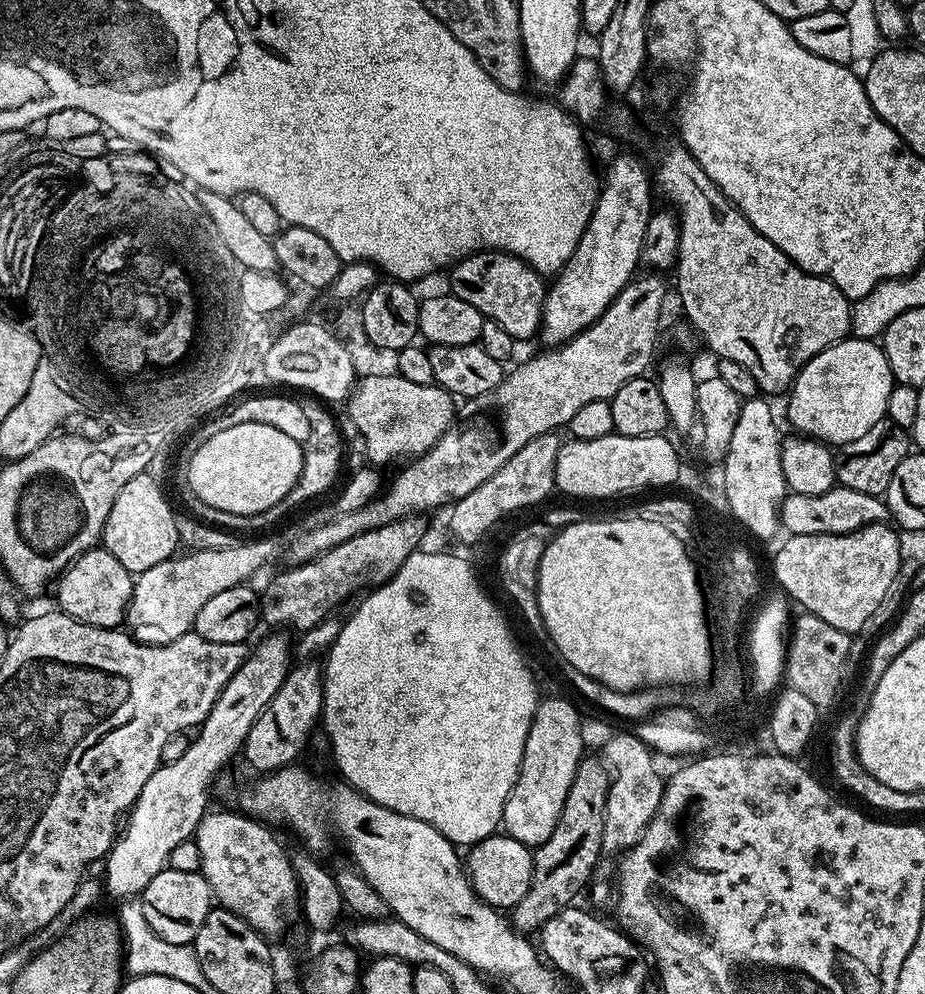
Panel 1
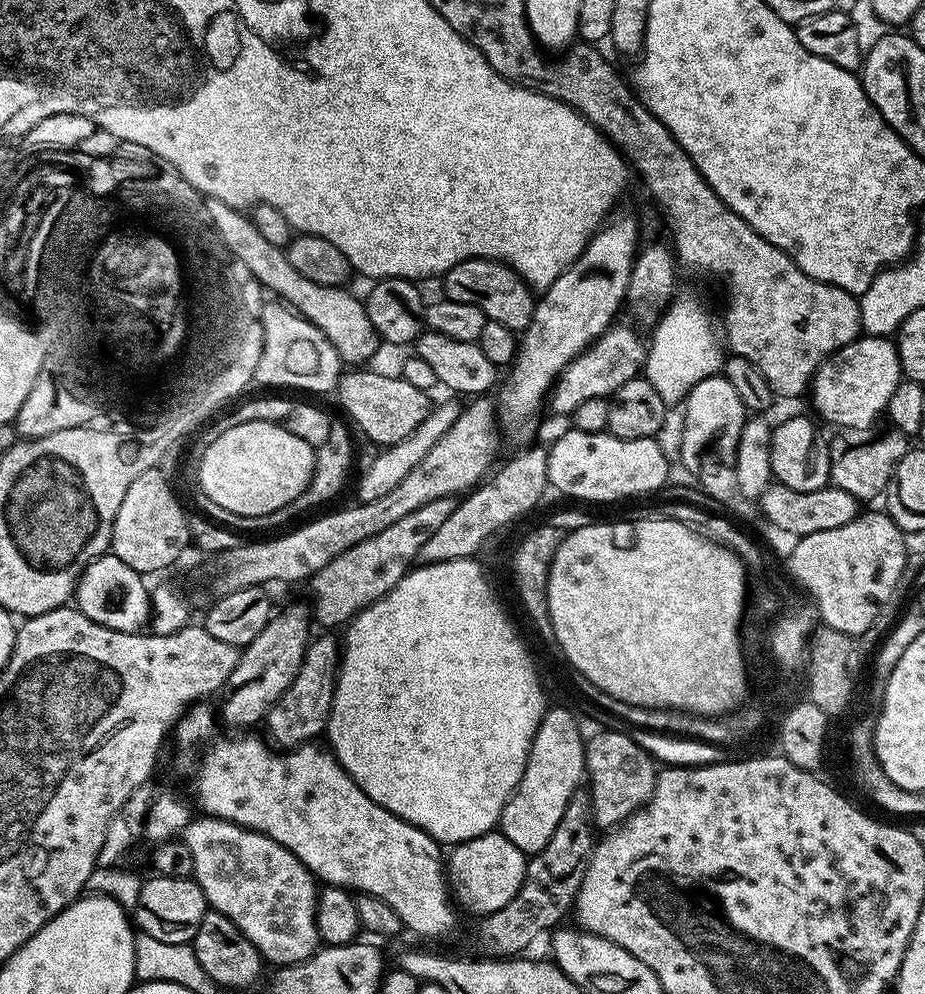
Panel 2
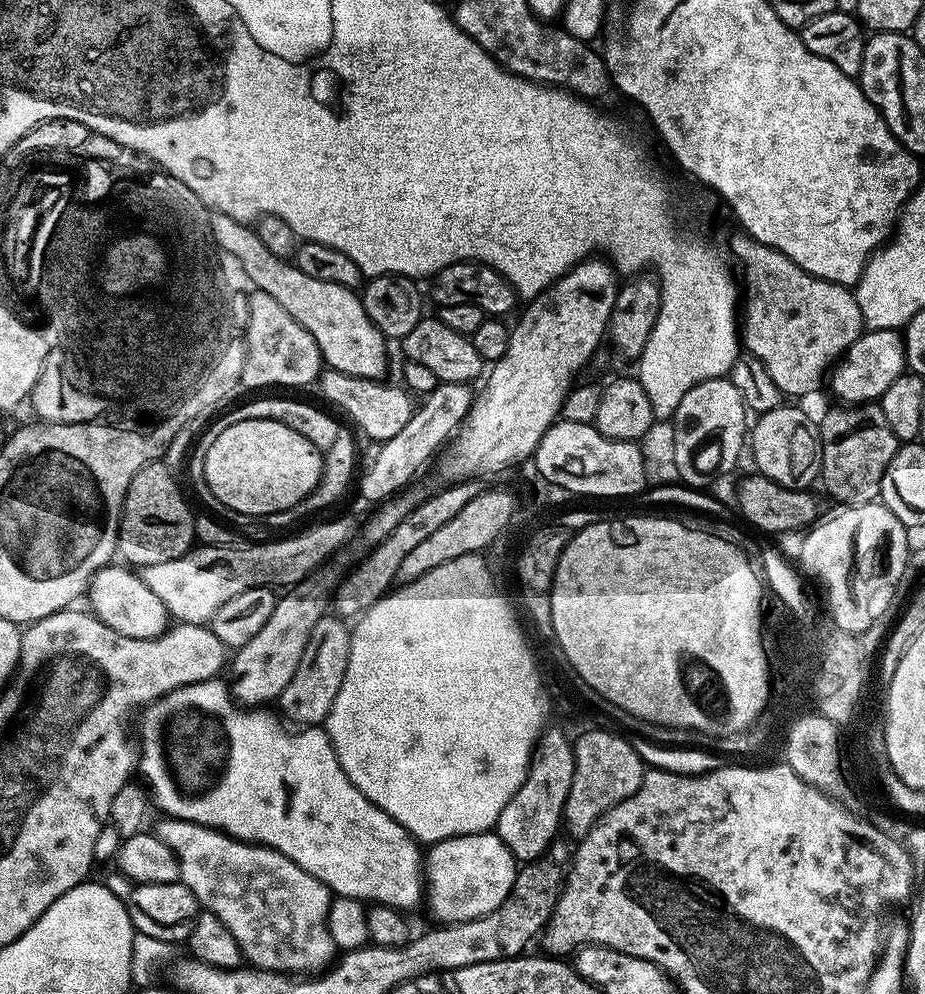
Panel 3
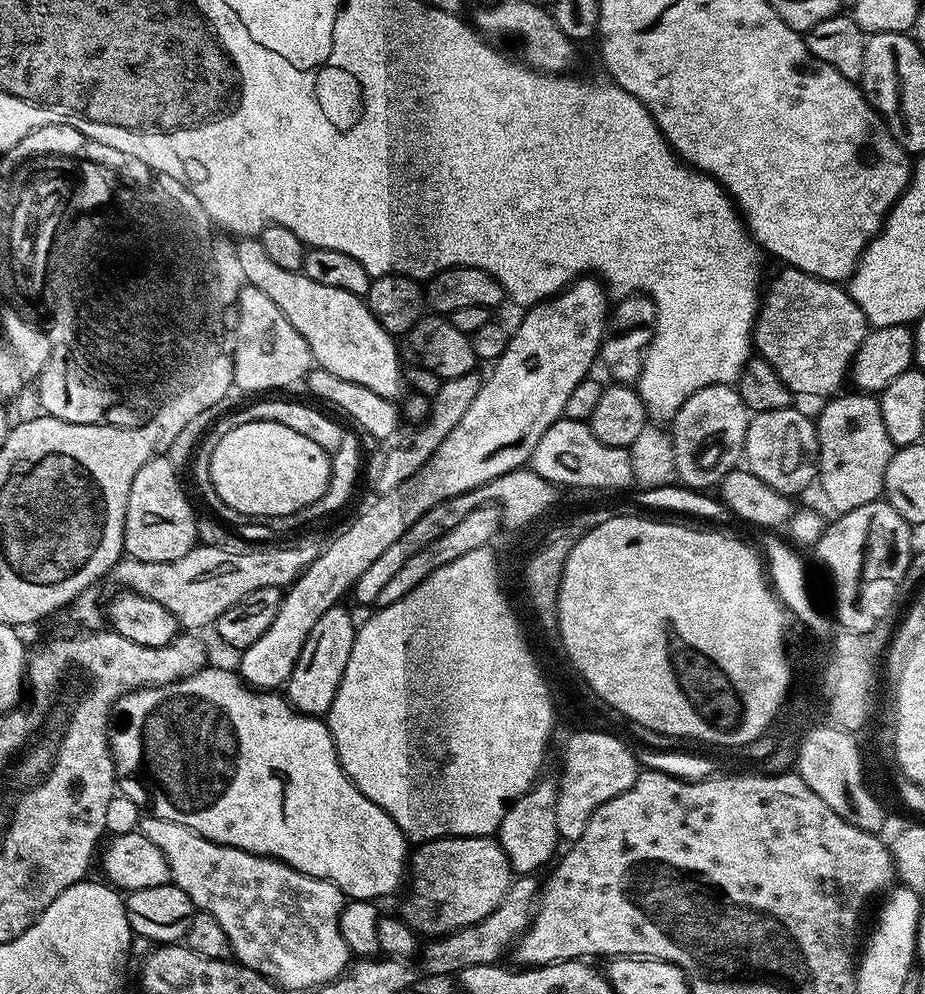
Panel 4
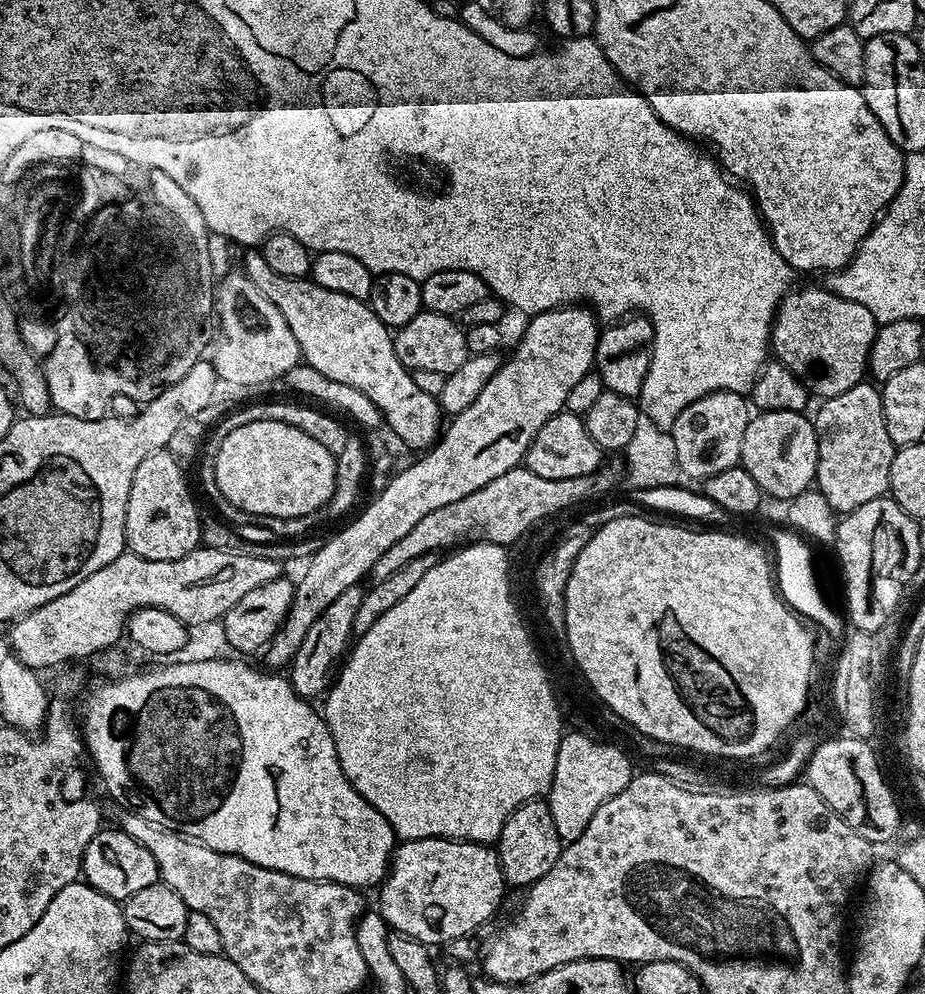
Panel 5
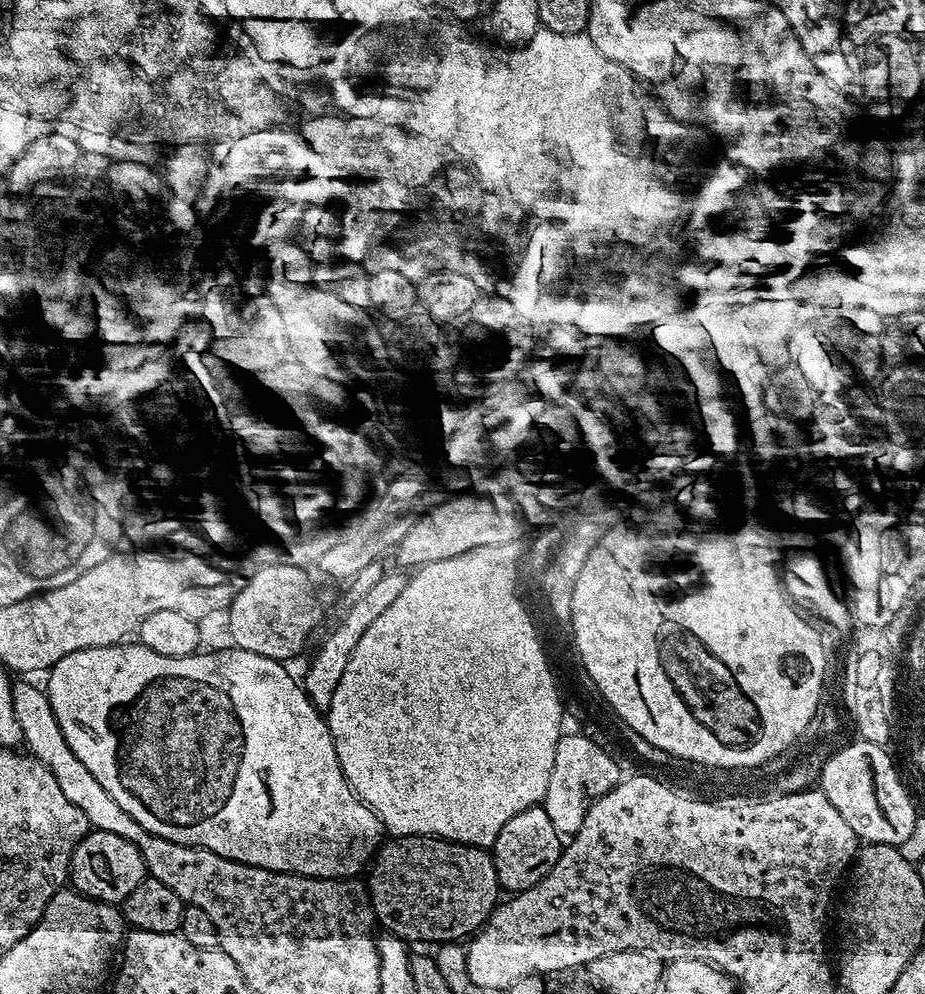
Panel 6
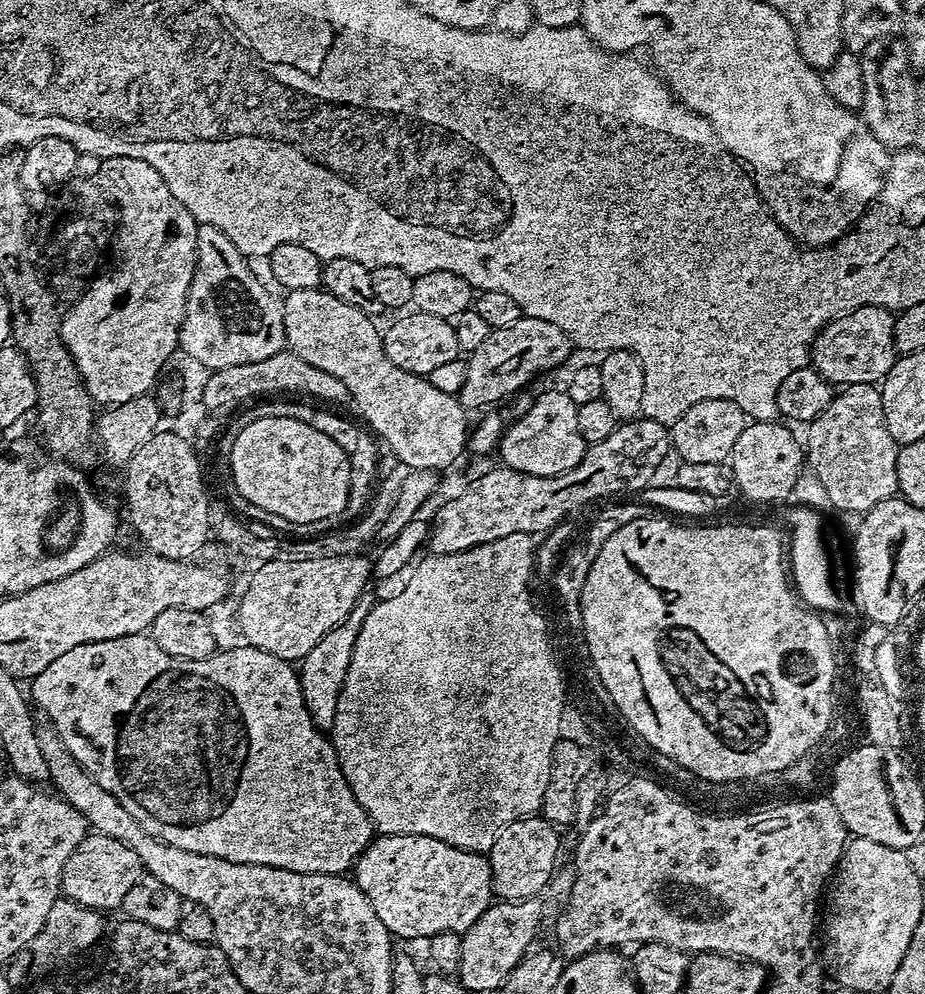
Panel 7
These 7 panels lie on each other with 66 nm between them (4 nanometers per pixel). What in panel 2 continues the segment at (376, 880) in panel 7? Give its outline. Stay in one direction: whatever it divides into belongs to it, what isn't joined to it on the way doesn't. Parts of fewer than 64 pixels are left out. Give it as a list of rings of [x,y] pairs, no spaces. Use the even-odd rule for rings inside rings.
[[[493,830],[478,838],[470,838],[466,842],[455,845],[449,852],[452,853],[449,856],[447,853],[446,856],[446,879],[451,895],[461,909],[464,907],[468,912],[476,912],[477,917],[487,916],[489,912],[502,910],[502,906],[506,906],[506,902],[510,902],[510,898],[518,894],[524,881],[528,860],[526,853],[518,850],[518,846],[514,846],[514,842],[510,842],[510,838],[506,838],[503,832]]]

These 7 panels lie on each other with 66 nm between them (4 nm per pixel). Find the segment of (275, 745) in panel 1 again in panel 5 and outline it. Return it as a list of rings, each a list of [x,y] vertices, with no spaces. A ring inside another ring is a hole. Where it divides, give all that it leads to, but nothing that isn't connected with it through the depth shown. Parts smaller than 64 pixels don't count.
[[[360,584],[350,586],[350,590],[342,590],[342,594],[338,594],[338,598],[330,602],[330,606],[326,606],[324,613],[314,622],[314,626],[306,630],[306,638],[302,638],[302,646],[298,646],[298,654],[294,654],[290,665],[292,689],[300,696],[320,698],[327,693],[342,657],[349,651],[350,641],[353,639],[354,614],[358,614],[358,606],[364,594],[365,589]]]

